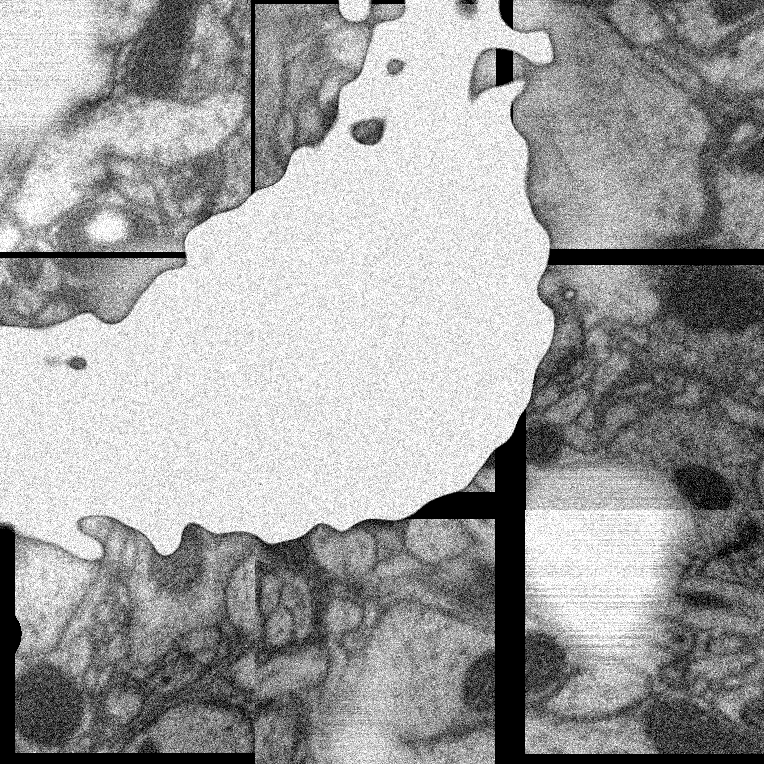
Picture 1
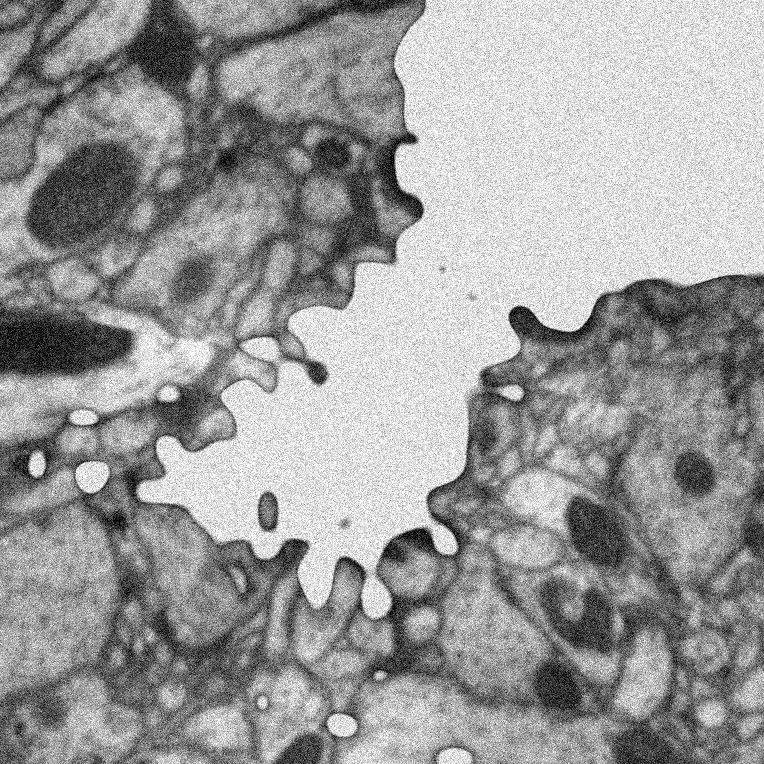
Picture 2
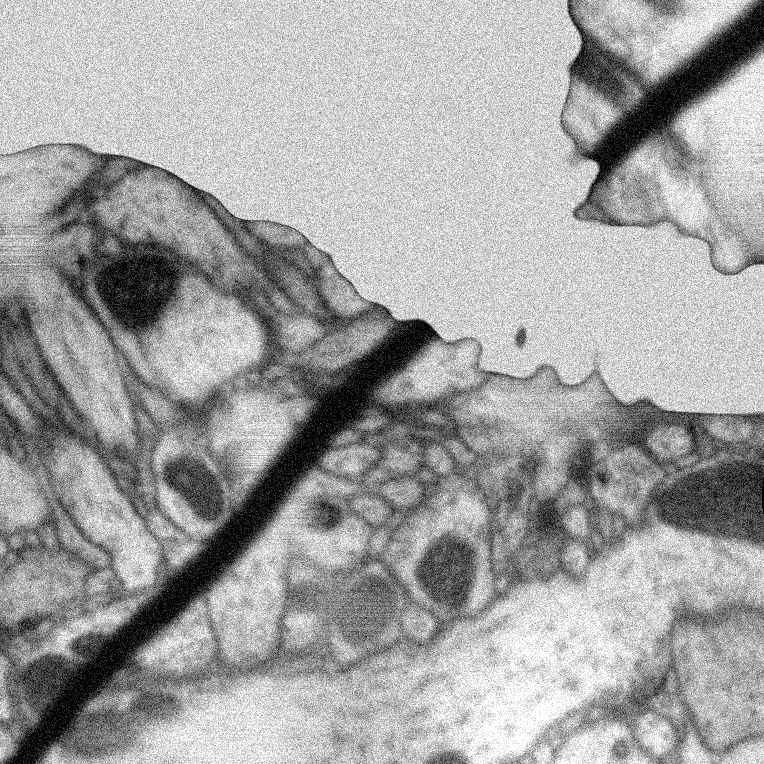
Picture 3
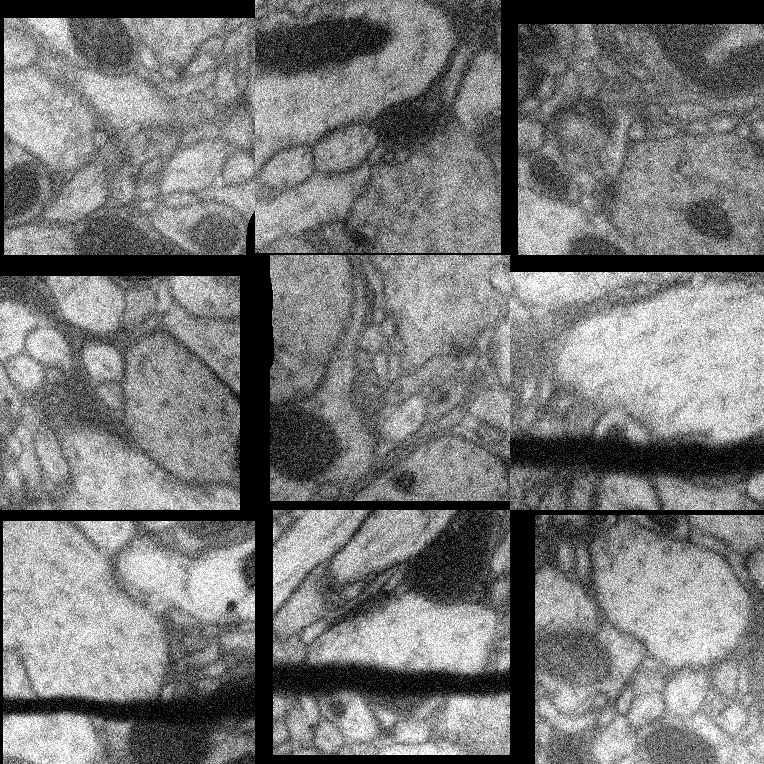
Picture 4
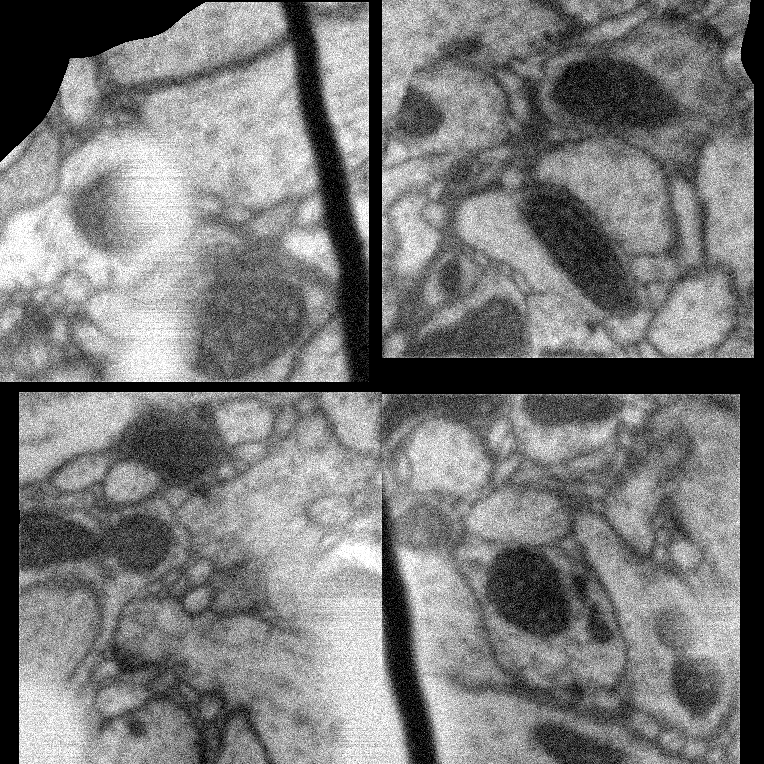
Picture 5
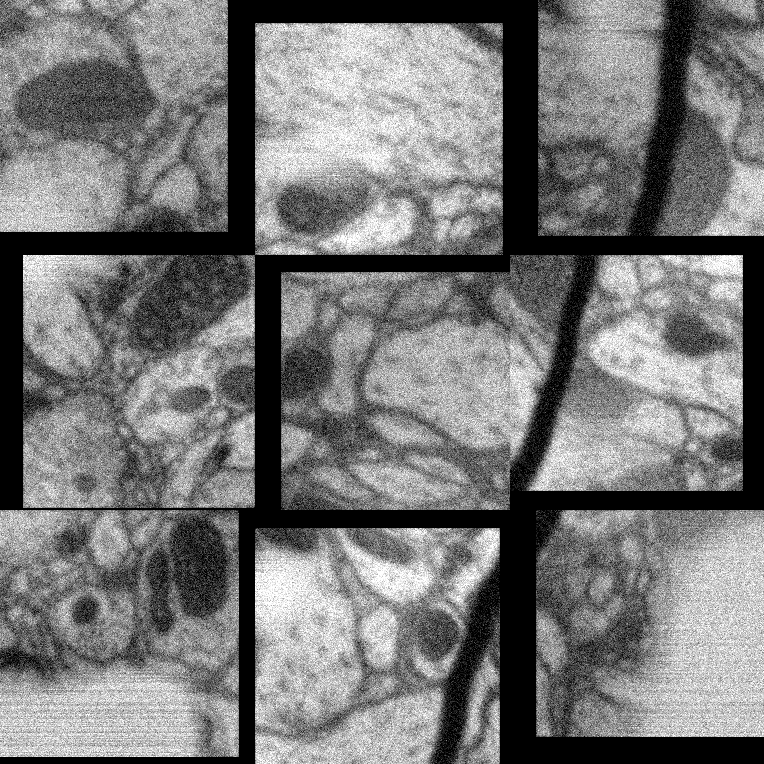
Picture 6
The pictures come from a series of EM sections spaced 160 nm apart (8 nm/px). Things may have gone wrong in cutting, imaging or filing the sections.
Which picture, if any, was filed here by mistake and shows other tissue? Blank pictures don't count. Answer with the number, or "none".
none

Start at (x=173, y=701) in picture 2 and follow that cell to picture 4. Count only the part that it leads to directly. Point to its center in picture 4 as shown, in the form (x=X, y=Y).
(x=397, y=422)

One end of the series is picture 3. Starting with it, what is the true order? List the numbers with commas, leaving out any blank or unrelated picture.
3, 5, 6, 2, 4, 1

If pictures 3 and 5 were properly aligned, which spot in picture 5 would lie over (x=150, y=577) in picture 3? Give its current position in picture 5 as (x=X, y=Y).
(x=622, y=516)

